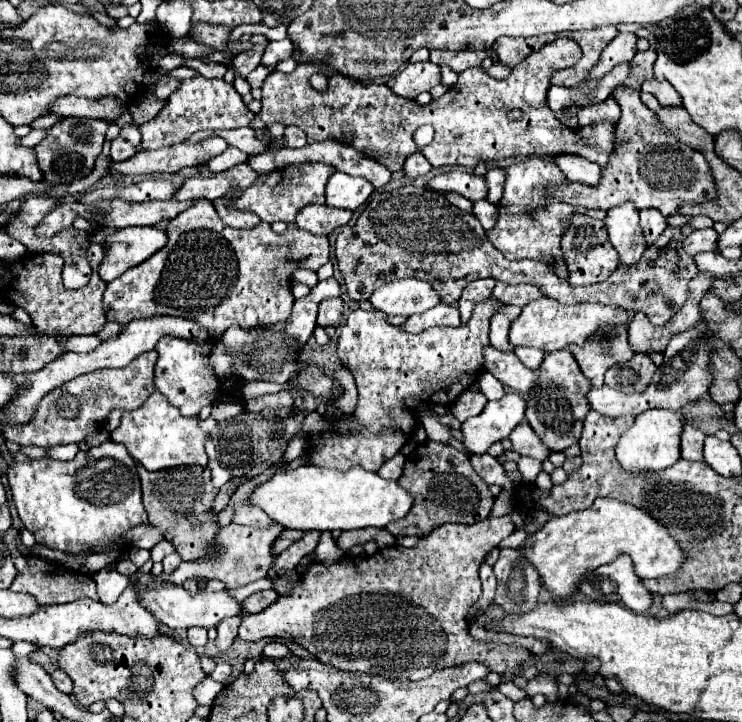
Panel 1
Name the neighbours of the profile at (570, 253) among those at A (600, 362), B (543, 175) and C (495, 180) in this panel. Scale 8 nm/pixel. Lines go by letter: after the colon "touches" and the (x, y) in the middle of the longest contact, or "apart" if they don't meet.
A: apart
B: touches (561, 238)
C: apart

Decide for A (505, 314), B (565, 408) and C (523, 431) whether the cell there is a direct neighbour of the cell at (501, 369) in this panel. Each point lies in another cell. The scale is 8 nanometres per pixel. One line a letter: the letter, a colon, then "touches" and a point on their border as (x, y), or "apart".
A: touches (500, 349)
B: touches (533, 384)
C: apart

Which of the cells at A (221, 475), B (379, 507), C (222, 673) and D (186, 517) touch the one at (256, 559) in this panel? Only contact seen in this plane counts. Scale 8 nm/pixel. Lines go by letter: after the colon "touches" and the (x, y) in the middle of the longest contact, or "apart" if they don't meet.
A: apart
B: touches (280, 524)
C: apart
D: touches (209, 556)

